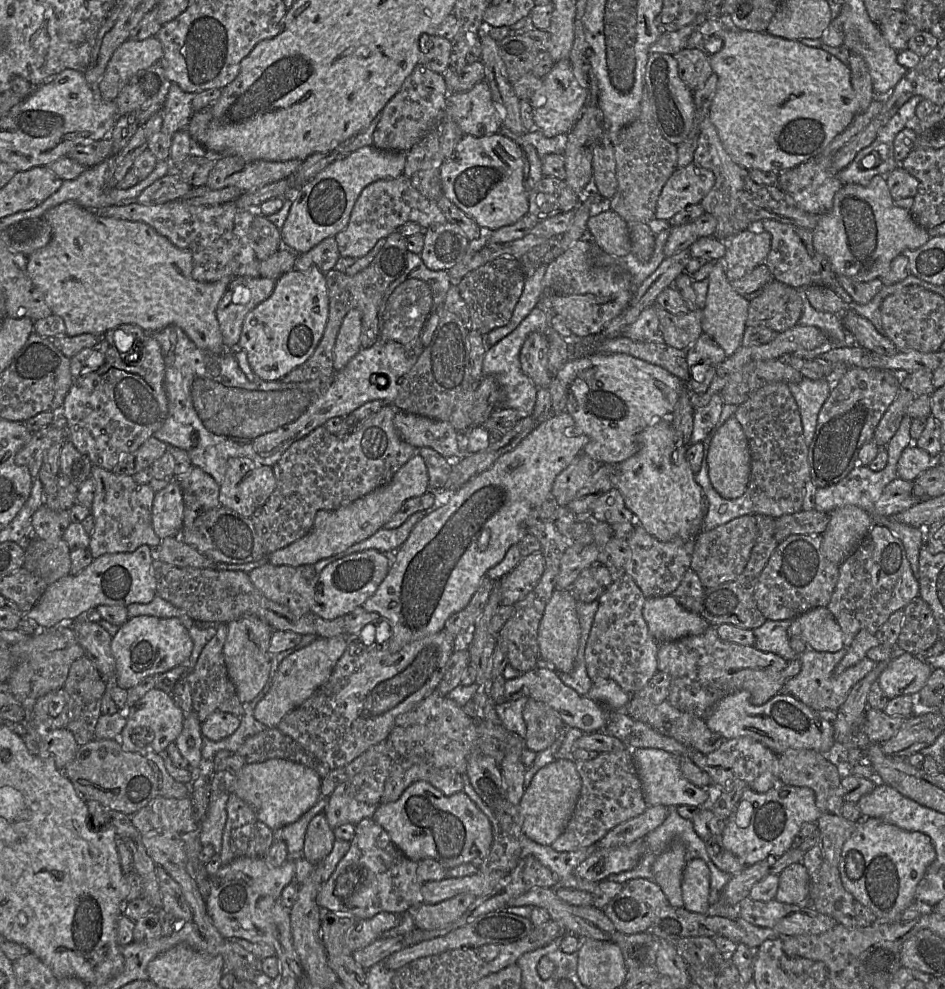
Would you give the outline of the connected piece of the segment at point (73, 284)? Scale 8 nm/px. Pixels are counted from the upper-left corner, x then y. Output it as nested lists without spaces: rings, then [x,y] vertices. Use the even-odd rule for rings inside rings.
[[[74,202],[61,203],[49,209],[42,218],[50,224],[52,228],[52,238],[45,247],[27,257],[27,272],[35,287],[43,293],[45,302],[50,307],[52,314],[63,318],[67,336],[73,337],[88,333],[103,339],[104,334],[108,330],[121,324],[137,325],[146,333],[159,331],[169,325],[176,325],[180,327],[199,348],[210,350],[215,353],[234,350],[225,348],[216,316],[218,303],[227,291],[229,283],[232,280],[231,278],[223,278],[215,282],[199,282],[195,280],[192,277],[193,259],[191,252],[176,247],[170,240],[160,235],[154,228],[141,221],[128,221],[104,217],[99,215],[95,210],[85,209]]]

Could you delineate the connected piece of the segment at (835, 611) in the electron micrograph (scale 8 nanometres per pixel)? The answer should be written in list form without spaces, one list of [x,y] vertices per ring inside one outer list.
[[[873,524],[853,553],[839,565],[838,581],[826,607],[841,628],[844,648],[848,648],[860,630],[875,635],[892,613],[903,610],[918,596],[919,581],[913,575],[902,541],[887,527]]]

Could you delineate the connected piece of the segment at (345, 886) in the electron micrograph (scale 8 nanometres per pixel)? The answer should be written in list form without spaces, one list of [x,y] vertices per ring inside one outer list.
[[[371,818],[356,825],[350,848],[337,864],[329,880],[321,886],[316,901],[333,913],[350,914],[357,920],[370,919],[380,912],[403,914],[421,904],[422,884],[417,878],[418,863],[406,857],[391,841],[388,833]]]

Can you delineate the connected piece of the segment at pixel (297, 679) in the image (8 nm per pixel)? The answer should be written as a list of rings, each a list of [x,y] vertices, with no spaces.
[[[346,635],[317,638],[310,645],[286,657],[279,665],[273,683],[257,704],[254,717],[267,728],[276,728],[280,721],[310,698],[331,676],[346,649]]]

